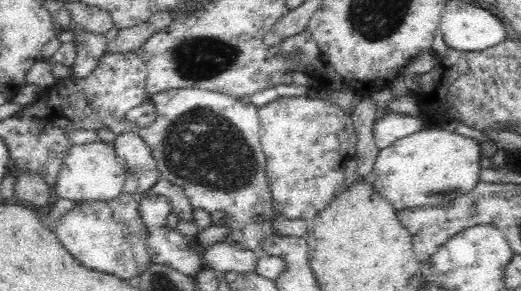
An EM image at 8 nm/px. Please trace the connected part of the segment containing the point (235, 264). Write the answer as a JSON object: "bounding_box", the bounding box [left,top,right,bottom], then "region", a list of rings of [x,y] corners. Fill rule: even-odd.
{"bounding_box":[202,242,259,275],"region":[[[218,242],[202,251],[202,264],[214,272],[238,272],[251,275],[259,257],[254,251]]]}

